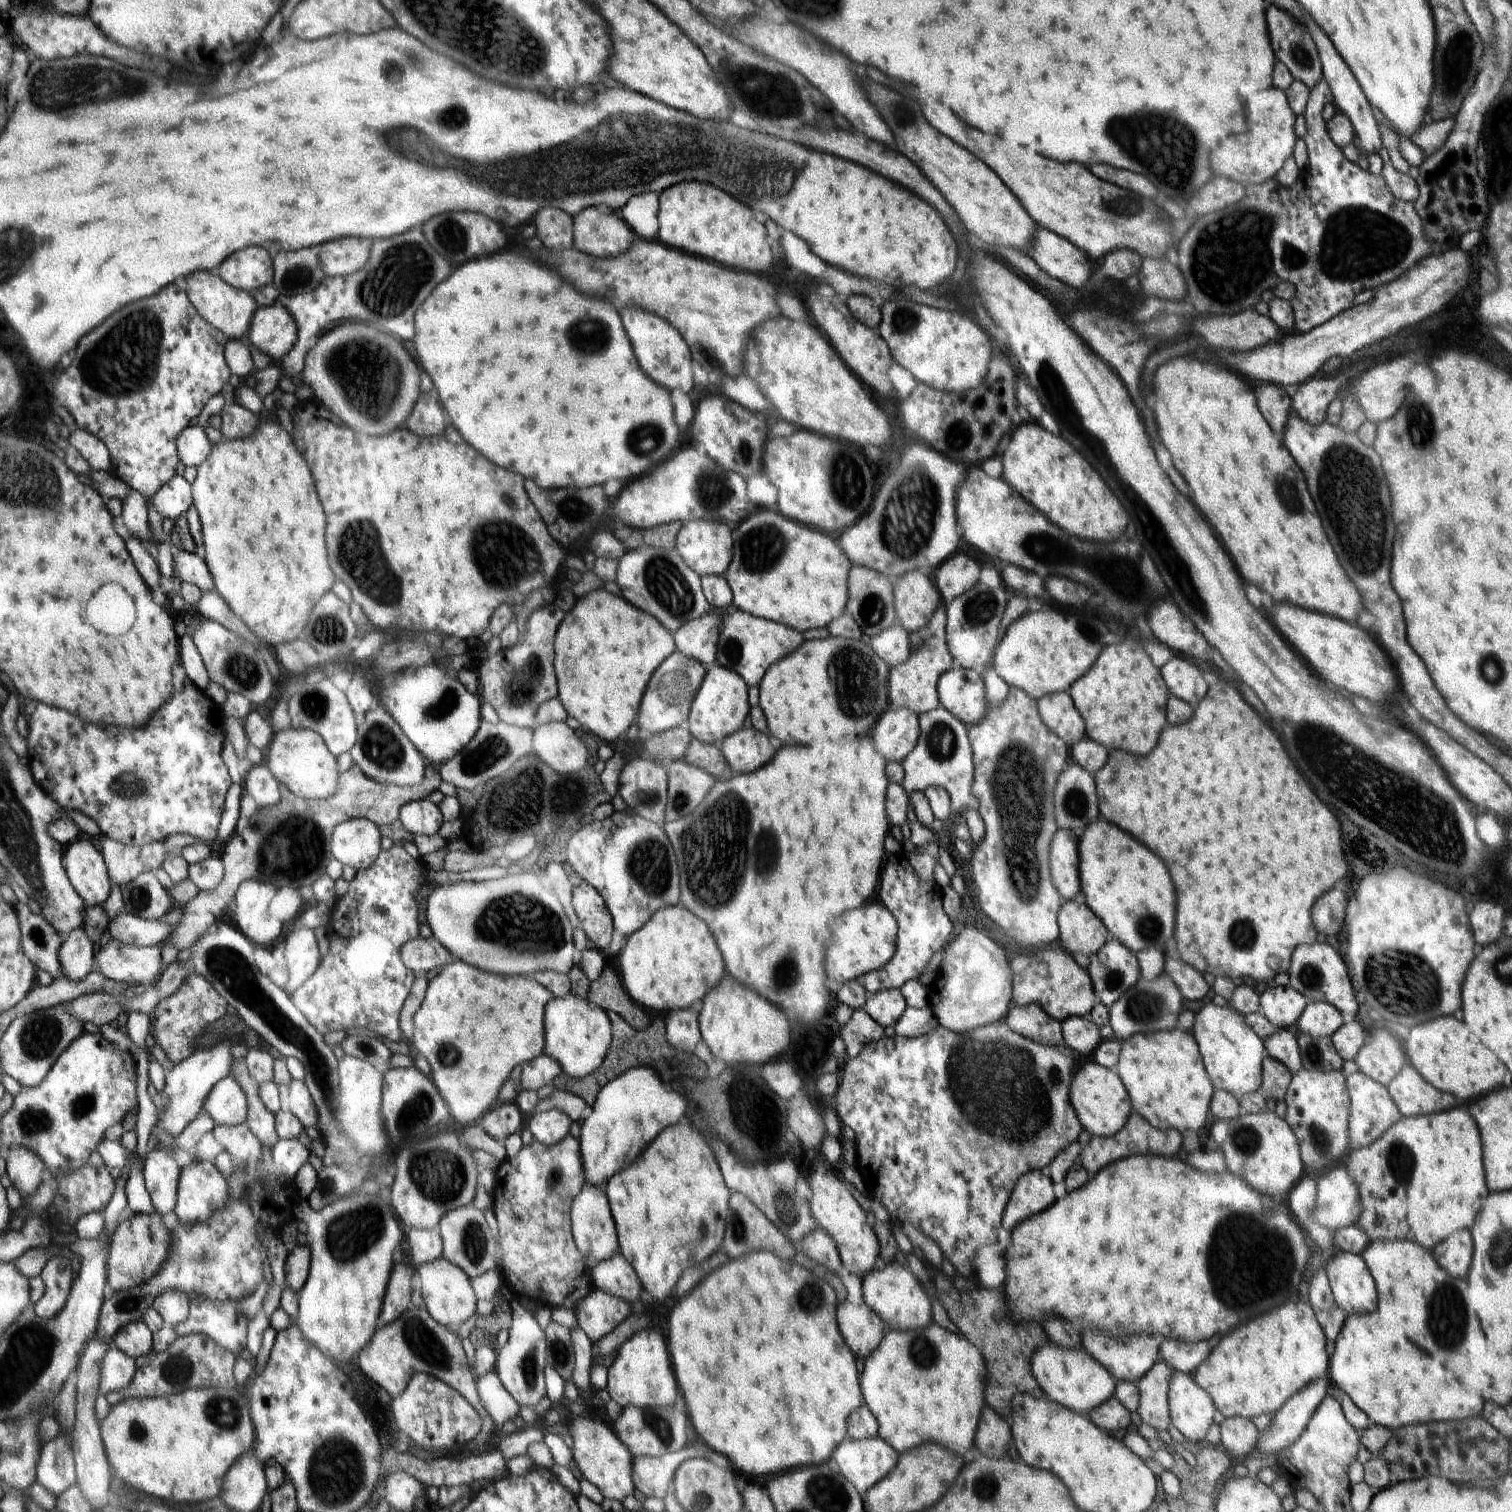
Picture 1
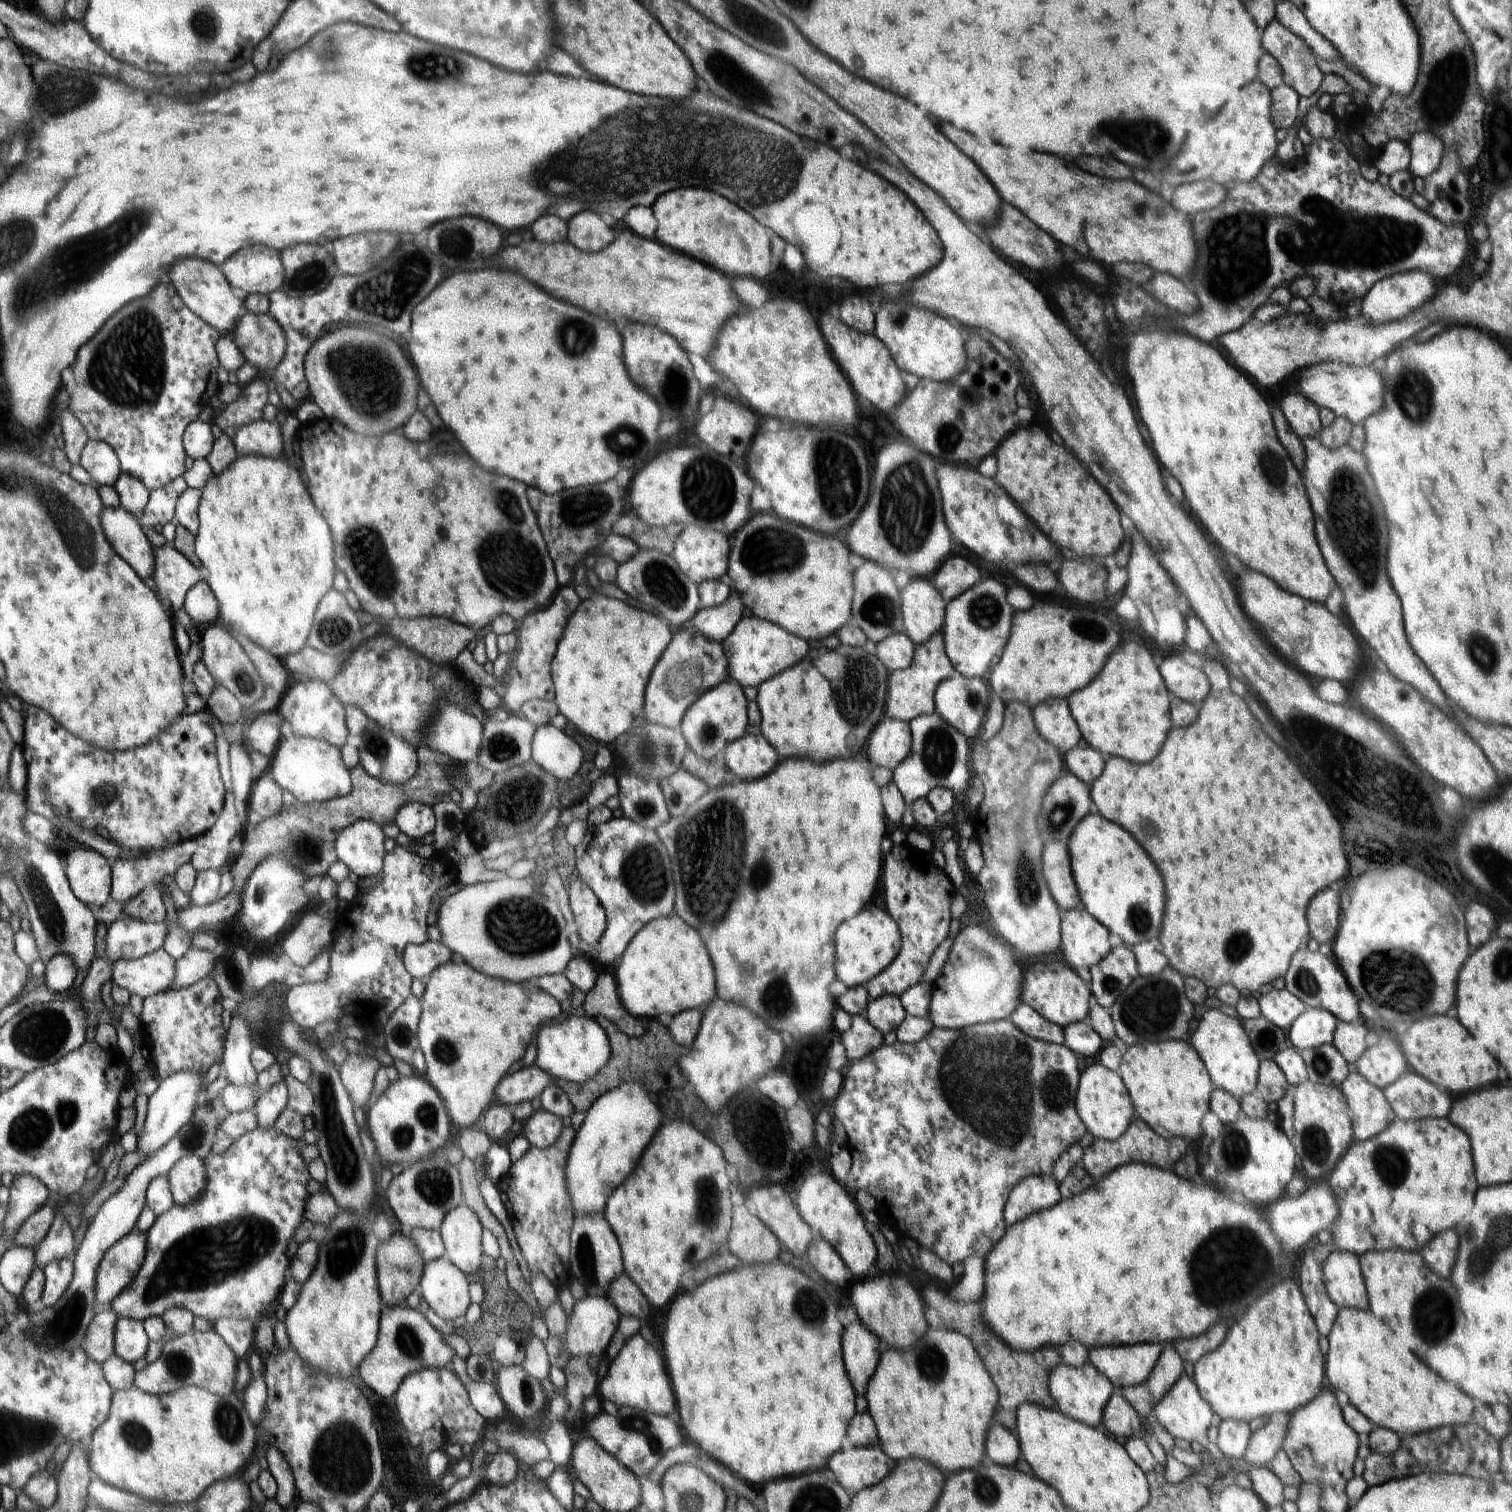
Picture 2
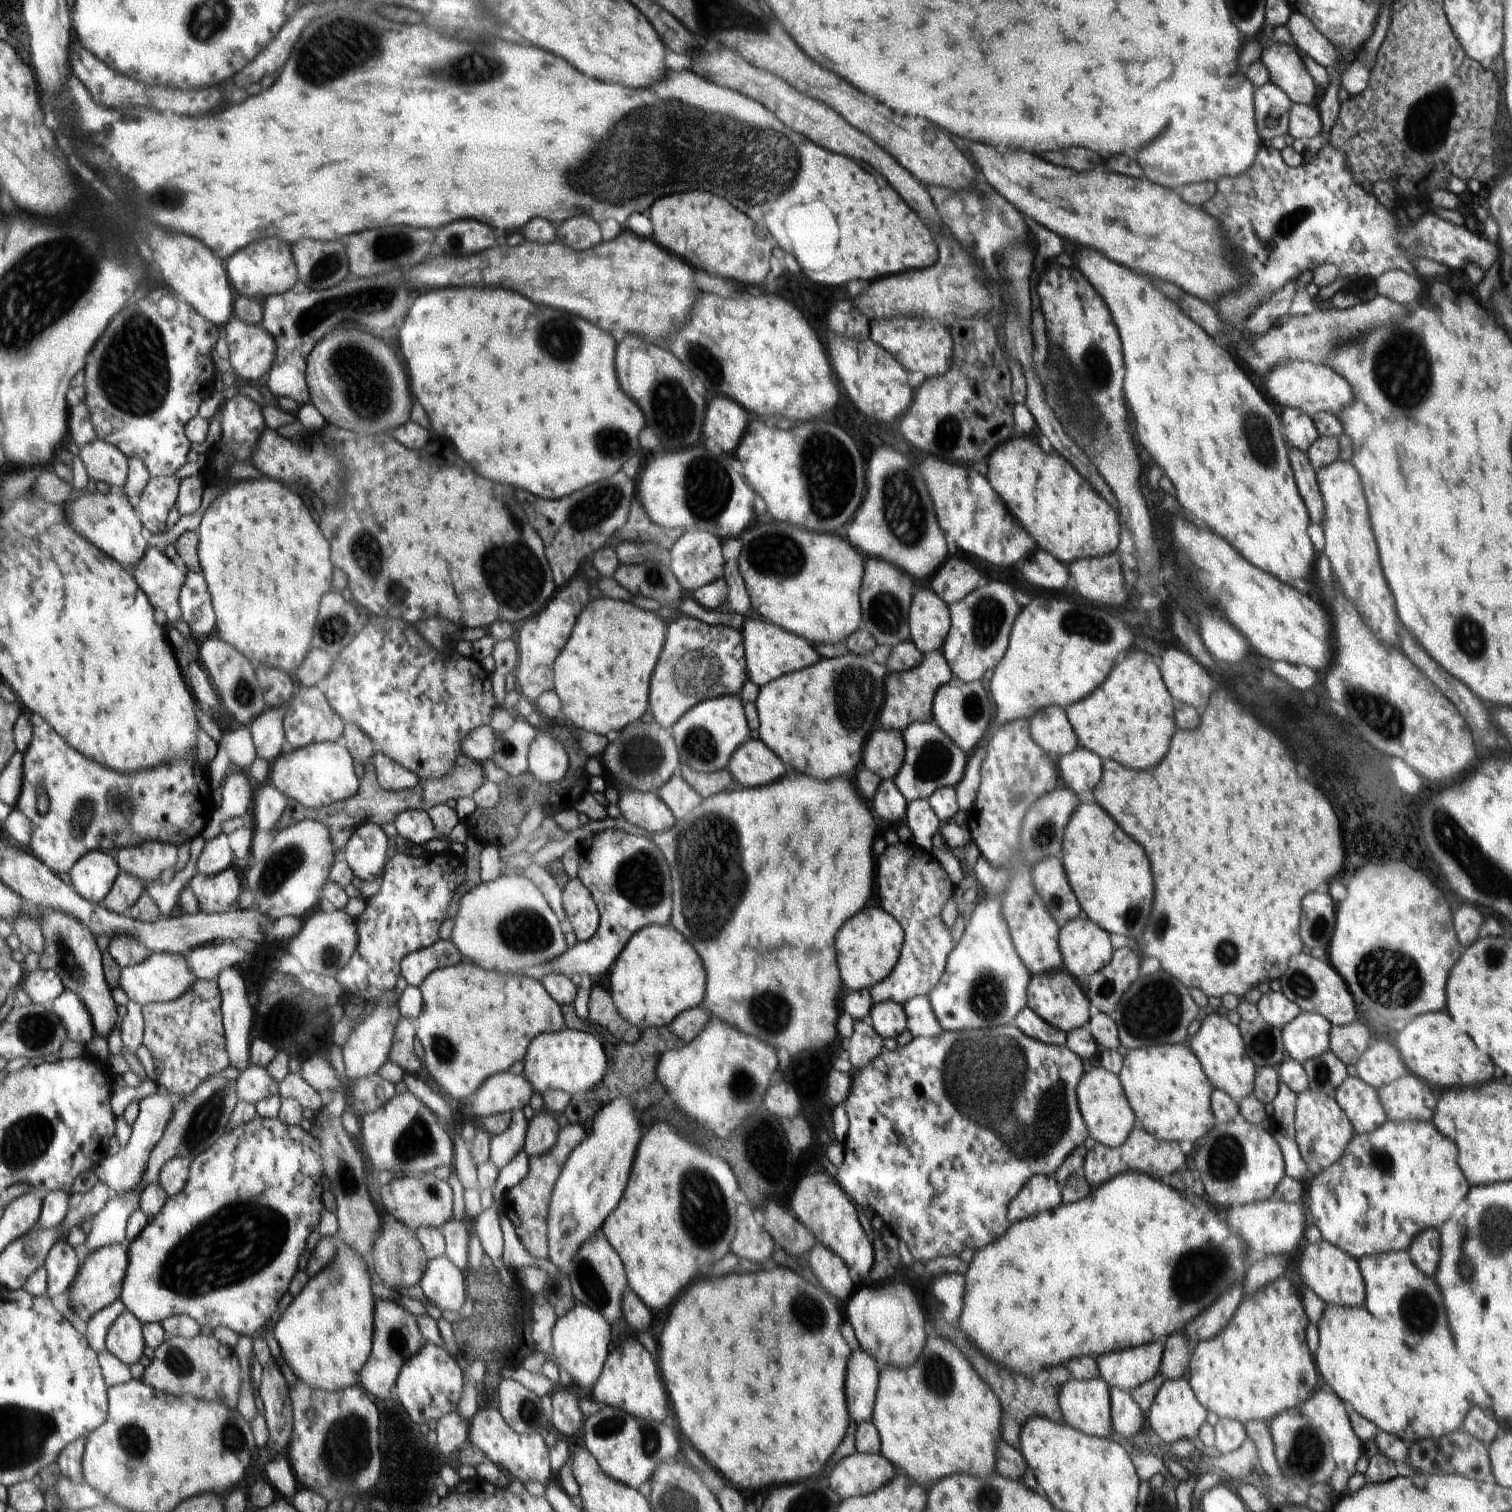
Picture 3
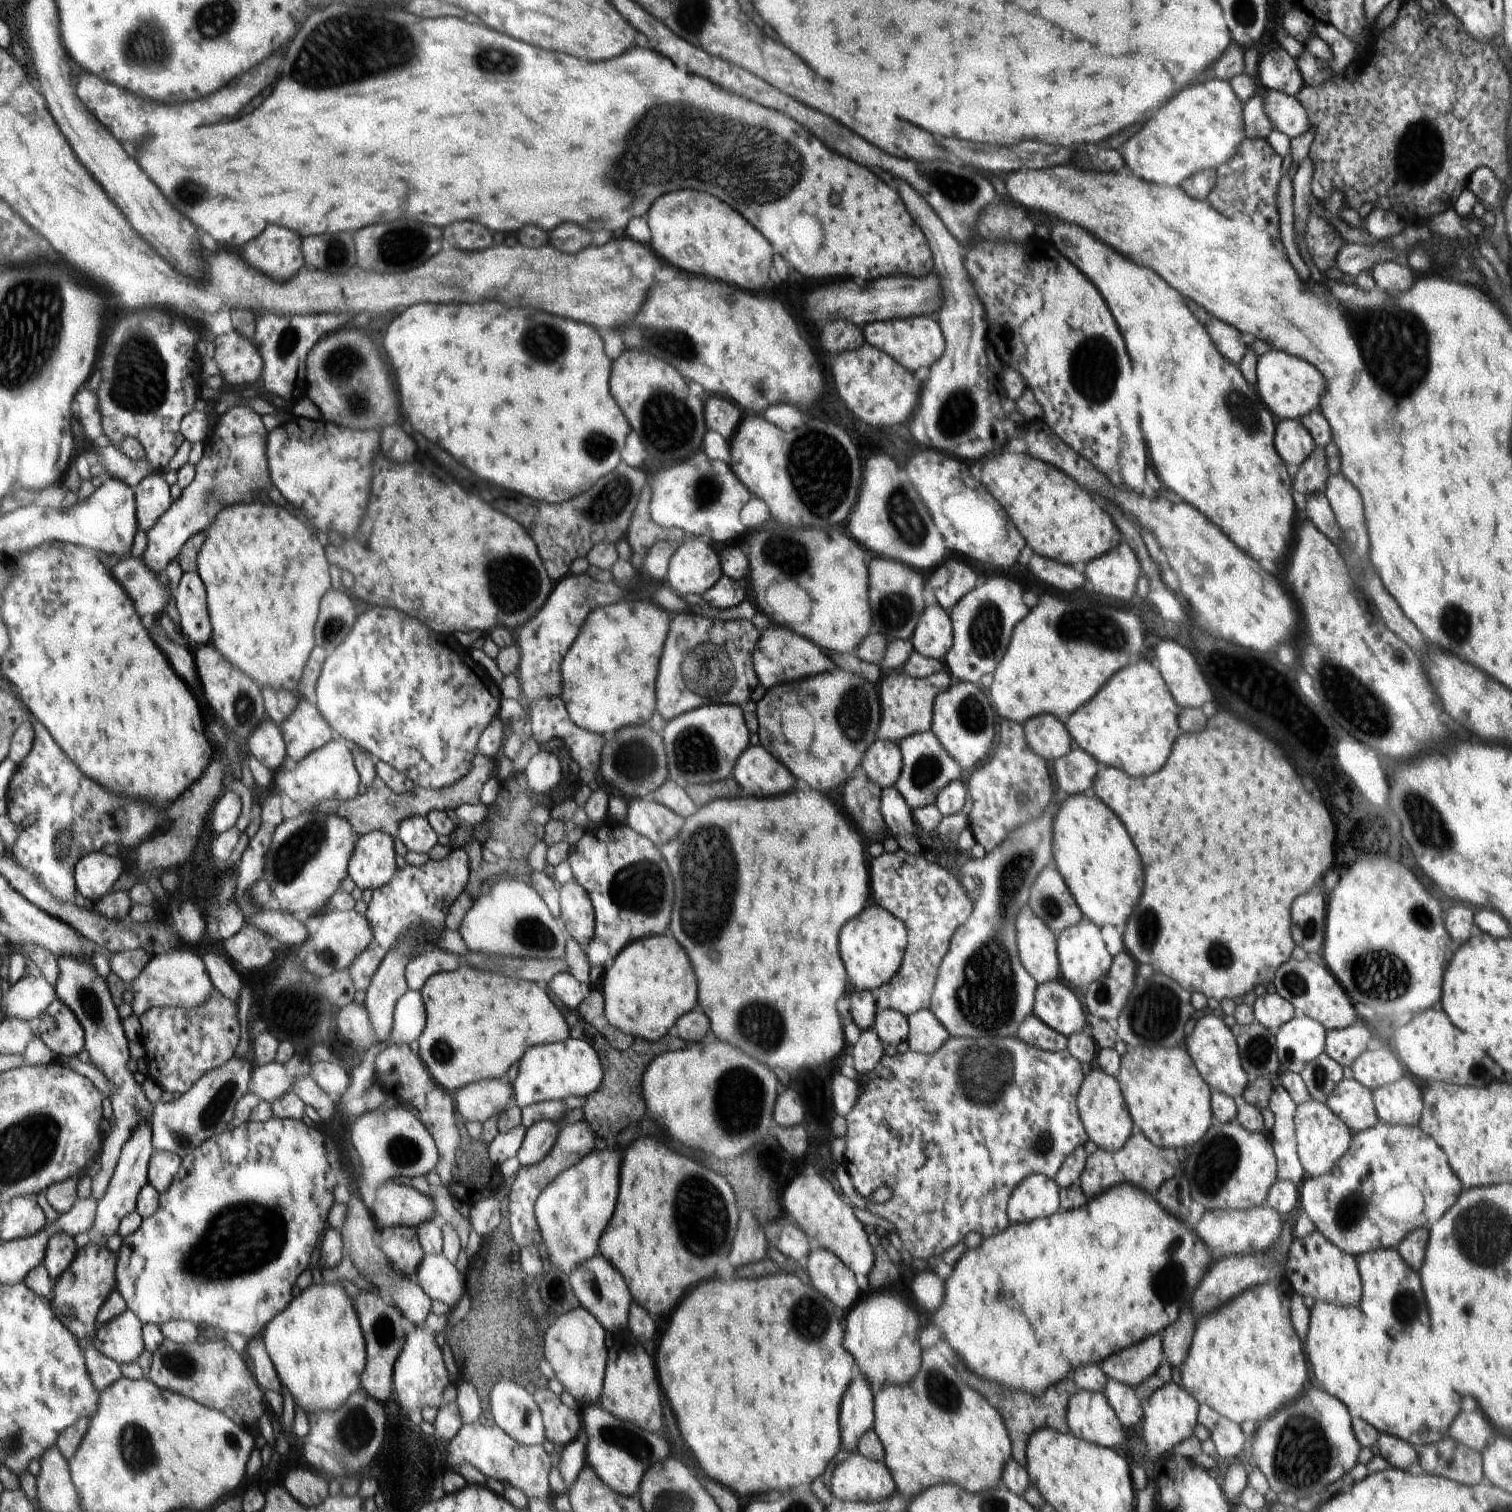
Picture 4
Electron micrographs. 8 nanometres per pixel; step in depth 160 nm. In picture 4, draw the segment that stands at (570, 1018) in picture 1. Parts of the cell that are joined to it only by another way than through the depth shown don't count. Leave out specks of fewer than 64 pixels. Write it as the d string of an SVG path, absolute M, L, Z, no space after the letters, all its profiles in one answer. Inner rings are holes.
M569 1037L564 1042L544 1043L528 1048L513 1081L514 1102L520 1108L543 1100L564 1100L592 1095L602 1084L604 1076L597 1051L589 1041Z

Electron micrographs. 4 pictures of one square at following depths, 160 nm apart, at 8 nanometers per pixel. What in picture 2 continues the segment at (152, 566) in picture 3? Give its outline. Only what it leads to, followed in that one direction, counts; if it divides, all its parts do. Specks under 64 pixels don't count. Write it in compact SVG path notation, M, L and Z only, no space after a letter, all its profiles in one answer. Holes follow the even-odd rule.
M170 546L153 548L153 559L151 578L160 592L166 594L170 609L176 612L176 619L179 620L174 627L176 641L186 656L192 640L182 624L183 604L188 590L206 580L206 572Z

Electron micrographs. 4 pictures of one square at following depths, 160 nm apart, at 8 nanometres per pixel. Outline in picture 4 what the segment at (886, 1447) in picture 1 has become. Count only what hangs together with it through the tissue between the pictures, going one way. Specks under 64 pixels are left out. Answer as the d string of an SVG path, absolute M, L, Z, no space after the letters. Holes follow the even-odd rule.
M852 1453L831 1478L831 1492L836 1499L877 1503L889 1499L897 1490L896 1481L884 1461L875 1461Z

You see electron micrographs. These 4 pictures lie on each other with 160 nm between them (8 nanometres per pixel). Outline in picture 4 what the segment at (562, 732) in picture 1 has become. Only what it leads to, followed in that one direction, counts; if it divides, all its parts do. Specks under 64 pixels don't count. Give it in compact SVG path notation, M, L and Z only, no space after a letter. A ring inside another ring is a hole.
M538 751L523 770L529 778L530 788L534 792L546 794L546 790L552 790L562 774L560 774L560 762L553 753Z

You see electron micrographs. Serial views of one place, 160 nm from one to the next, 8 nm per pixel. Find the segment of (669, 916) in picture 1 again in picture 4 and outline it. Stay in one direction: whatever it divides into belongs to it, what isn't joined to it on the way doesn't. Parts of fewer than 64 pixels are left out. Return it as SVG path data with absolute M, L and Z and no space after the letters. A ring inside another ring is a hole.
M666 933L629 944L605 971L601 990L605 993L605 1015L609 1023L650 1042L664 1038L668 1028L694 1010L696 998L700 998L697 973L680 942Z

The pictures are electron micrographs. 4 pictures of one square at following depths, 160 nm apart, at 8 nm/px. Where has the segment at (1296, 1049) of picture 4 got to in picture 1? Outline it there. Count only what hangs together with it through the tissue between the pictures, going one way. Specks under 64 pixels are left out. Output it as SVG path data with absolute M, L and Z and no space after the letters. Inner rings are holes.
M1309 1001L1293 1029L1308 1036L1331 1037L1342 1026L1344 1017L1327 1002Z

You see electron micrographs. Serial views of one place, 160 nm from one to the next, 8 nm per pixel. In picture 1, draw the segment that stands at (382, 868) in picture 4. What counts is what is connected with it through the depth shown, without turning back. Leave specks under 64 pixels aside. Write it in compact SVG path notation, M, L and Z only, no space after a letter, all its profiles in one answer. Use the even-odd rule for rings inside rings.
M350 819L337 824L332 834L332 855L340 864L356 870L374 866L382 850L378 827L368 819Z

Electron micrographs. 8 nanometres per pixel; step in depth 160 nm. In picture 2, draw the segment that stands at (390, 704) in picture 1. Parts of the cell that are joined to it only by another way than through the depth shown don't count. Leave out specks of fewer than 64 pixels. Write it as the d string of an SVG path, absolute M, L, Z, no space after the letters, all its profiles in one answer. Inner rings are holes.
M449 701L444 702L431 732L425 735L426 746L452 757L457 763L472 765L482 742L482 724Z

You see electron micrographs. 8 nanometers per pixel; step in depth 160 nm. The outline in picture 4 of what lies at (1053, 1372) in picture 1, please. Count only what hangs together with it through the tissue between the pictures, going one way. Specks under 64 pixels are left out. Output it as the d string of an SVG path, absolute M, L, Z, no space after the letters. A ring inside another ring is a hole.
M1077 1389L1069 1398L1066 1418L1071 1433L1086 1442L1113 1449L1125 1440L1125 1428L1102 1392Z

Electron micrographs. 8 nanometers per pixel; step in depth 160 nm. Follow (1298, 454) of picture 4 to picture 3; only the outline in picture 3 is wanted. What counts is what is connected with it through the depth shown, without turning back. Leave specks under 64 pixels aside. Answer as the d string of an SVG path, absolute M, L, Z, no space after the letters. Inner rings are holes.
M1284 409L1281 428L1285 442L1301 451L1307 451L1319 439L1317 428L1311 416L1298 409Z

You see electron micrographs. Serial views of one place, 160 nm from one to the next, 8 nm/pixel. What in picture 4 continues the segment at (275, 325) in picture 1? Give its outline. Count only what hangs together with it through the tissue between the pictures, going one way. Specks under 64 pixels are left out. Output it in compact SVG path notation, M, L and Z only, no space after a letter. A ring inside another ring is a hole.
M234 329L216 337L214 360L223 380L240 386L252 384L262 374L264 360L253 342Z

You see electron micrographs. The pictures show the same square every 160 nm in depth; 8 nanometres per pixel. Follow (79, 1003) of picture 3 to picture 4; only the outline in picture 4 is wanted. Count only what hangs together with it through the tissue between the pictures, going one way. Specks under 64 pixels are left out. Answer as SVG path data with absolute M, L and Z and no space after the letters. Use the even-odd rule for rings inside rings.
M58 997L37 1022L41 1041L55 1054L78 1056L86 1049L87 1036L77 1014Z

